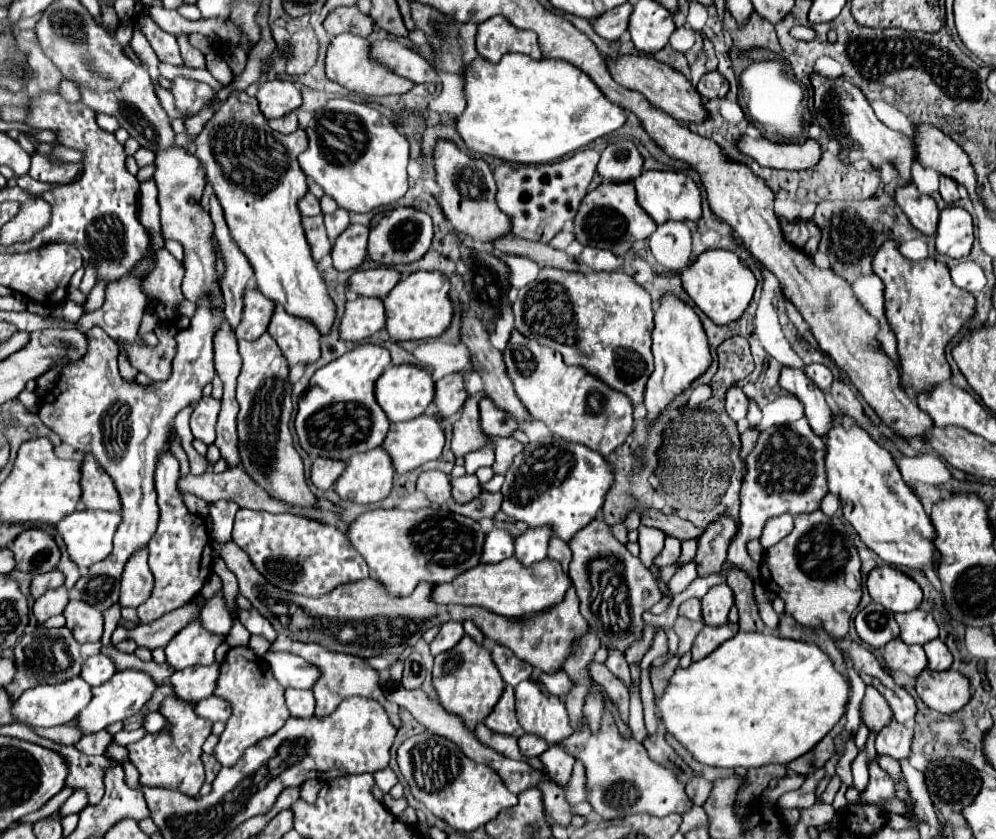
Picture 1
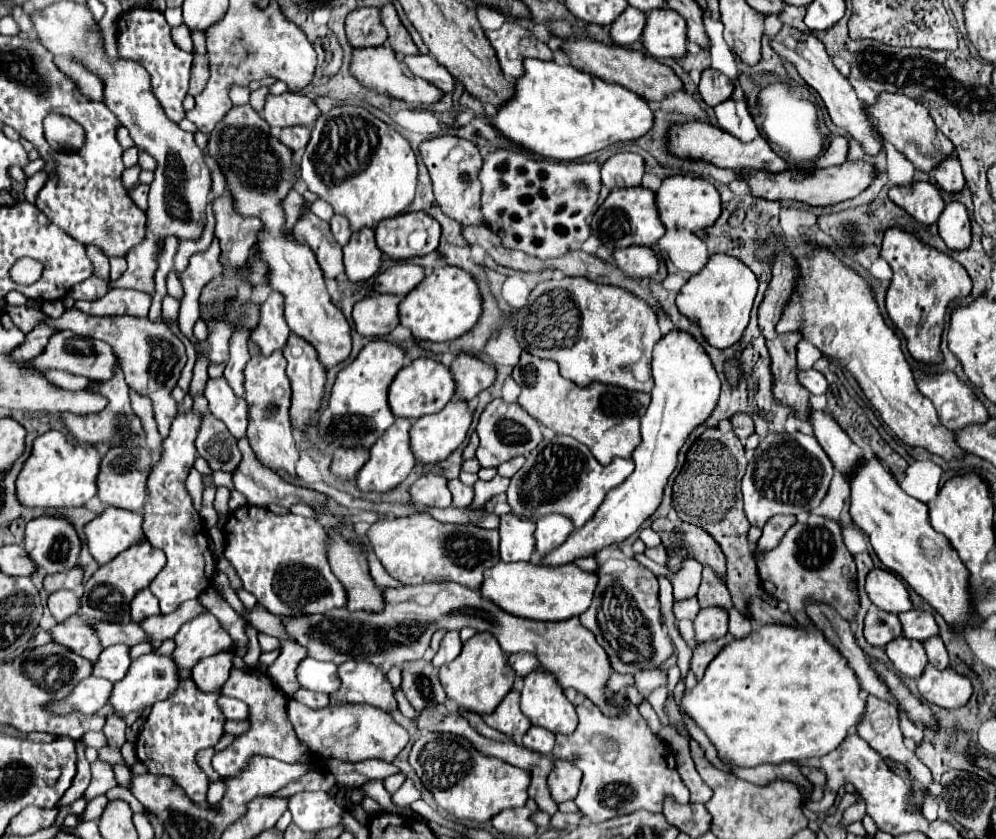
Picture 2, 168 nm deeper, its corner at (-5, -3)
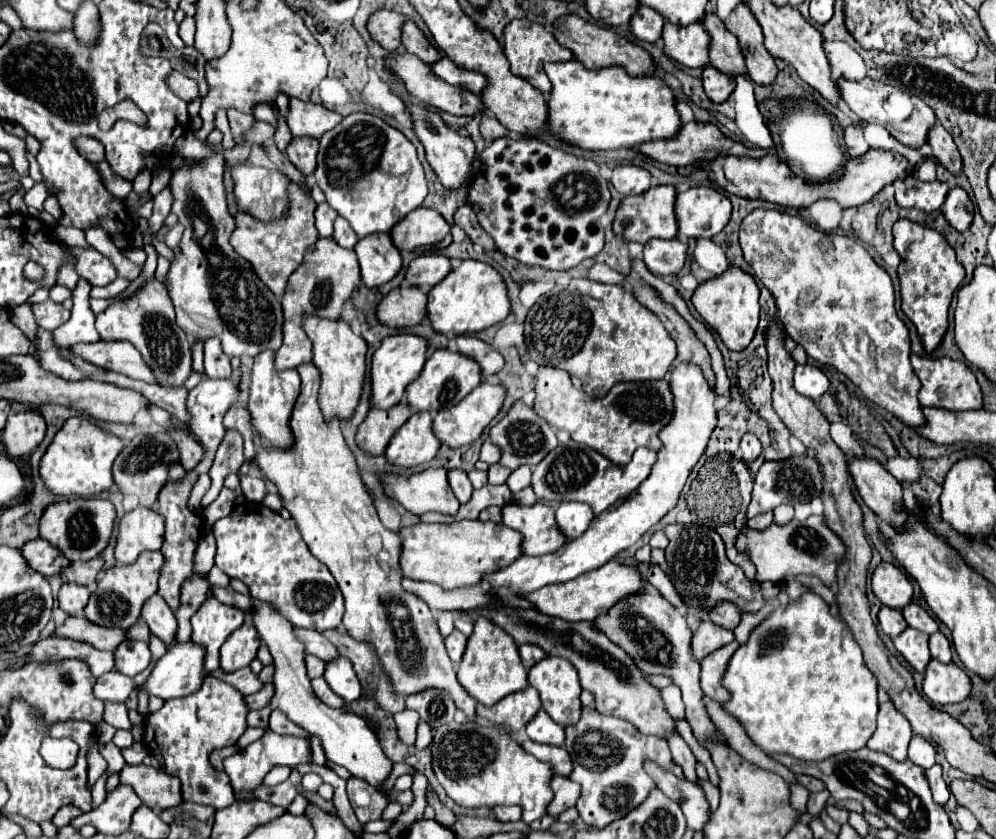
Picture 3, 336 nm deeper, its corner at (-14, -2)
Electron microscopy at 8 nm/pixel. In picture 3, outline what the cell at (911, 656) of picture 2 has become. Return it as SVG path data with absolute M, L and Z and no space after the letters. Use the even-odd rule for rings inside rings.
M907 627L901 635L897 635L893 639L895 643L895 649L919 671L923 673L927 663L931 661L931 655L929 655L929 647L927 647L927 635L921 633L921 631L915 631L911 627Z

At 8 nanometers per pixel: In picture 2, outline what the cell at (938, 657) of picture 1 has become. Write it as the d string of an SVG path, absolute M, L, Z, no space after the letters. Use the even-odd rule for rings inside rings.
M932 636L924 642L924 648L926 648L926 654L928 654L928 662L938 668L938 670L946 670L950 666L950 658L948 658L948 650L942 642L940 636Z

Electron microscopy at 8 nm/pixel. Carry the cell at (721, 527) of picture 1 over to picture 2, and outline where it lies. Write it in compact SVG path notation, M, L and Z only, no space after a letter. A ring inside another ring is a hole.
M704 566L702 570L702 584L696 596L702 608L708 608L708 606L722 606L726 610L732 608L732 600L730 600L726 582L718 578L718 574L710 566Z

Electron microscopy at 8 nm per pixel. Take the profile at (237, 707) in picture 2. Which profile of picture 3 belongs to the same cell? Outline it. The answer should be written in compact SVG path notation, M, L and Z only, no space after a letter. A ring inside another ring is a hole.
M265 683L261 691L257 691L257 693L249 695L249 697L245 697L245 701L247 701L249 709L263 709L263 707L265 707L265 705L271 701L273 691L275 691L273 683Z

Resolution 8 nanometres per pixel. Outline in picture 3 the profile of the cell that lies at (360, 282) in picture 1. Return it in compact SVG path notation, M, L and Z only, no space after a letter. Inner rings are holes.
M429 253L429 255L421 255L411 261L411 267L409 267L405 279L411 285L421 287L423 291L429 291L441 279L445 279L449 271L451 271L449 257L445 257L441 253Z

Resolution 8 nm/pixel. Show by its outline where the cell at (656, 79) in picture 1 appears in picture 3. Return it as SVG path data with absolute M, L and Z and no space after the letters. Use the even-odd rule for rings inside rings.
M563 15L553 23L553 37L555 41L559 41L559 45L567 47L573 51L575 59L581 61L587 69L599 69L599 67L611 67L611 65L621 65L625 67L631 75L653 75L655 63L651 61L651 55L641 49L639 45L619 37L617 33L613 33L611 29L599 27L595 23L589 23L585 19L581 19L579 15Z

